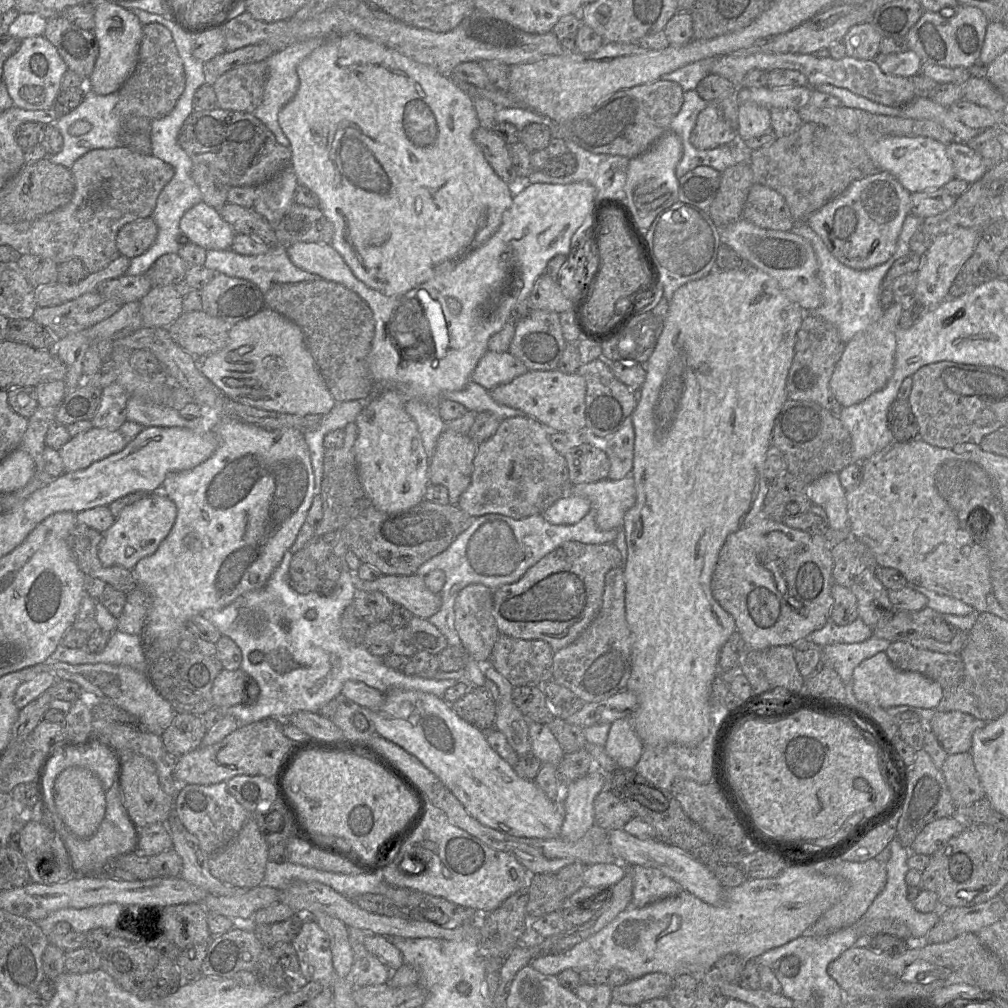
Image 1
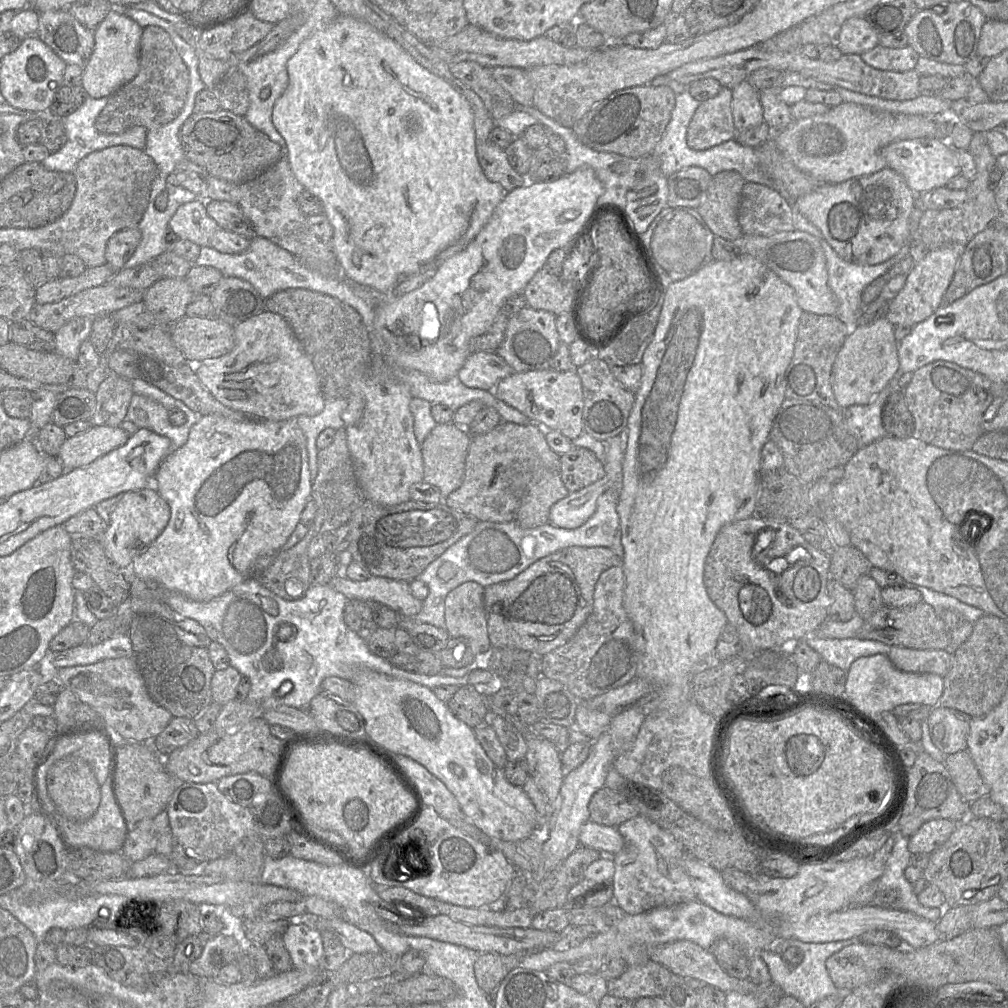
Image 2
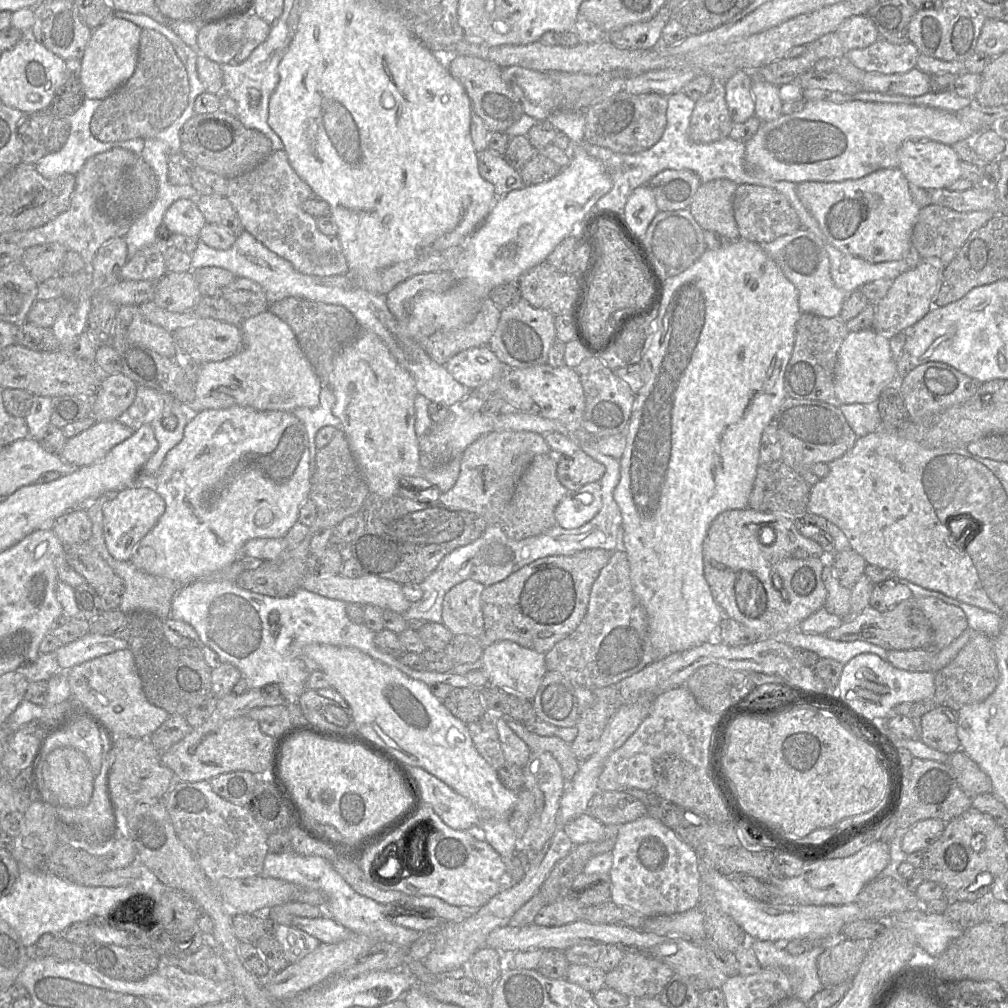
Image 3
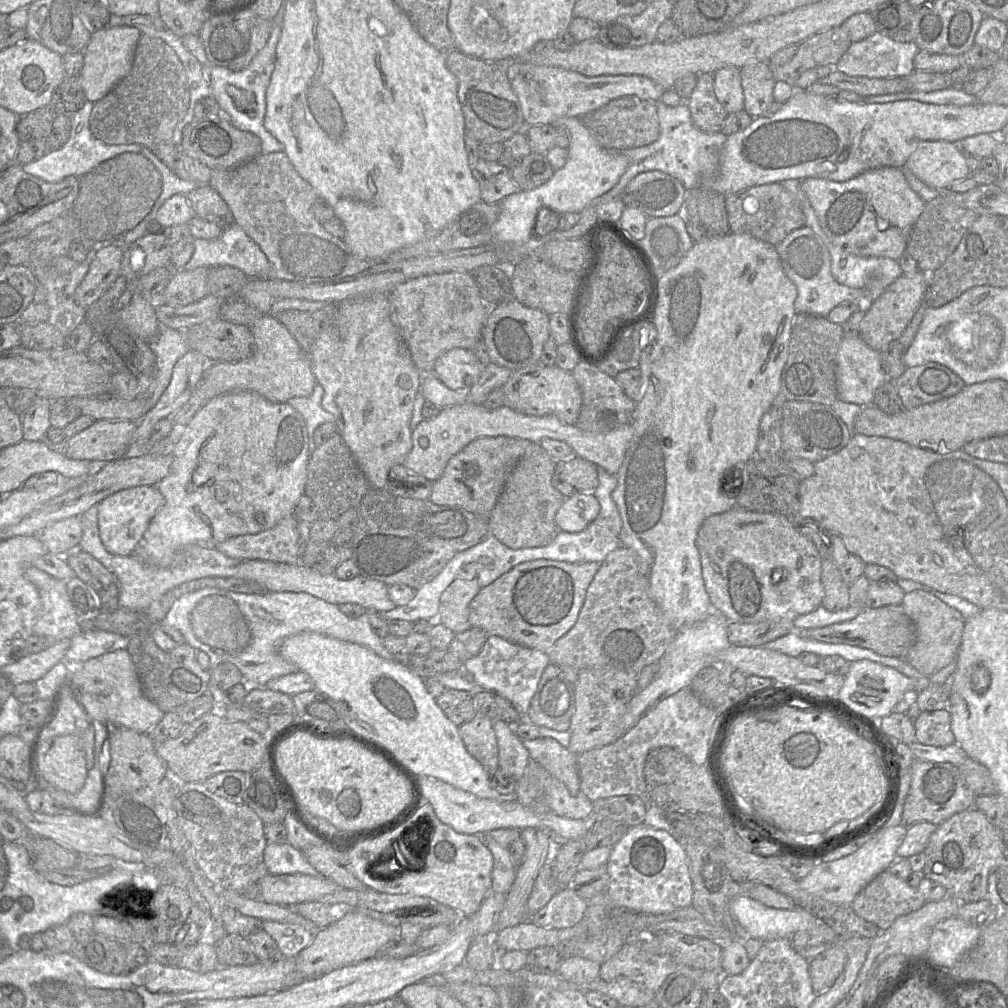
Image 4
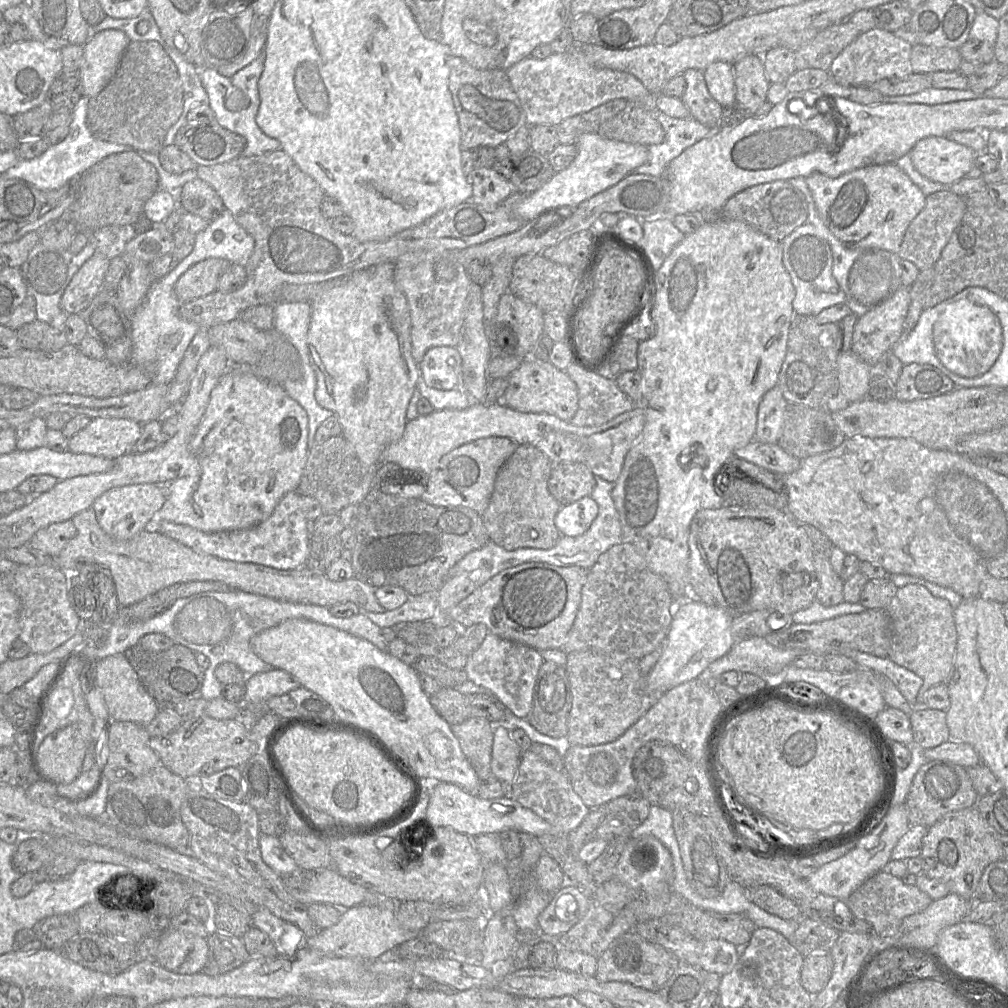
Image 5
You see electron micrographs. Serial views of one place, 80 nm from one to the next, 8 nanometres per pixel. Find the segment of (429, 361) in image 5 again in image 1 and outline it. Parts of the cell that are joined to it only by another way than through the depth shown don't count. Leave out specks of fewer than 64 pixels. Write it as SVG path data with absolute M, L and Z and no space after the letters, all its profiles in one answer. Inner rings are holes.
M487 351L475 367L471 381L491 391L527 371L526 365L509 352L496 353Z

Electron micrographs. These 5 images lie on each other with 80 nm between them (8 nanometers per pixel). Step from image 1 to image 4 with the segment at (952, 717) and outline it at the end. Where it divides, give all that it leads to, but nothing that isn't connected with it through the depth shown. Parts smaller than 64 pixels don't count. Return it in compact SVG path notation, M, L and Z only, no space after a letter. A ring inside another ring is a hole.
M948 708L920 712L913 721L916 741L923 745L945 747L955 743Z

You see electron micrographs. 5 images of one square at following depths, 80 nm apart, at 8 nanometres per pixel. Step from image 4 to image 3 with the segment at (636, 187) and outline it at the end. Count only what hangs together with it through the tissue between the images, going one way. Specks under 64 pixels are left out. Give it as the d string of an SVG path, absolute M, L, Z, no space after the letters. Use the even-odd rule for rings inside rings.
M663 170L650 181L659 211L689 209L702 181L693 171Z

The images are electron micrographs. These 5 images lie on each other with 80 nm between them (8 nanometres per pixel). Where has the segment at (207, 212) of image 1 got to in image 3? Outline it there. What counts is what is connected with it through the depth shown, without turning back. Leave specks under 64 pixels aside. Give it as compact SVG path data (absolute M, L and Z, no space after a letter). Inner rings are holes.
M182 198L167 209L163 224L172 234L198 239L201 229L207 222L196 204L196 199Z

